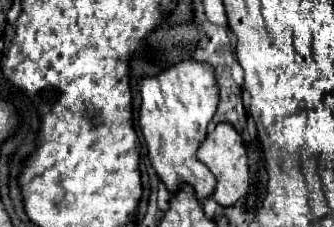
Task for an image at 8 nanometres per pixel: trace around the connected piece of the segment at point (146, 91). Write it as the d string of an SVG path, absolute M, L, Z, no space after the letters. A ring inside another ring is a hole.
M186 54L170 68L164 68L154 76L142 76L138 80L138 90L142 98L138 124L148 146L150 162L160 180L172 192L180 188L182 182L192 184L198 198L208 198L214 192L216 178L206 168L206 164L198 160L196 152L200 142L206 138L206 128L220 102L216 68Z

